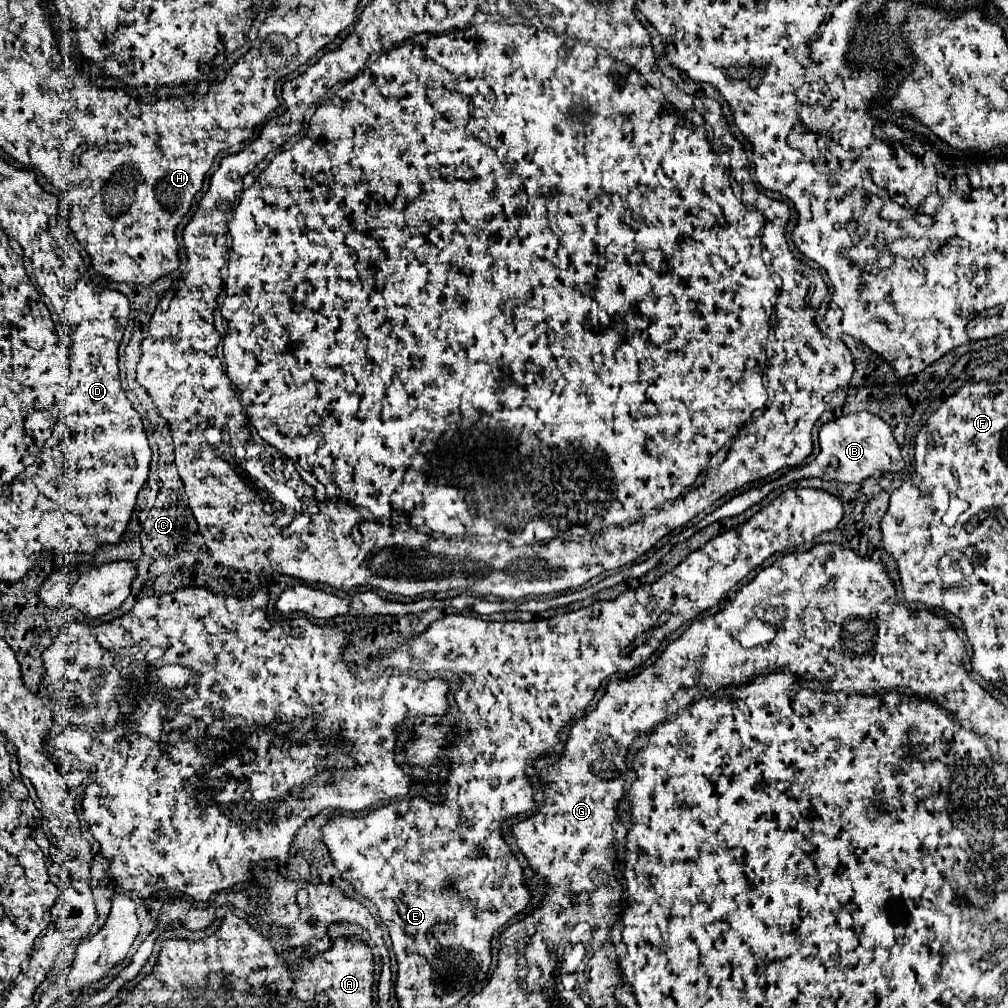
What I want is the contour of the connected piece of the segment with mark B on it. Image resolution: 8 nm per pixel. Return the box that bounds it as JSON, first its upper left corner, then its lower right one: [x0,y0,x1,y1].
[805,412,905,482]

